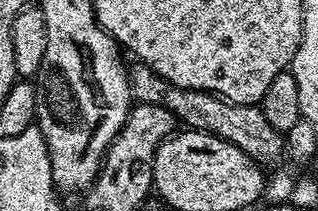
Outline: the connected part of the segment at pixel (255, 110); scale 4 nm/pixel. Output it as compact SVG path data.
M134 62L134 65L129 65L128 79L130 82L130 95L137 103L164 105L173 114L175 121L182 123L183 120L186 123L183 125L187 129L210 132L214 136L231 140L240 150L244 150L244 154L248 154L256 162L274 160L277 156L281 157L283 155L283 133L277 132L268 124L268 120L258 104L233 104L230 100L224 100L221 96L215 96L212 92L197 92L191 88L178 88L174 84L169 84L163 76L156 74L147 64L141 62Z

